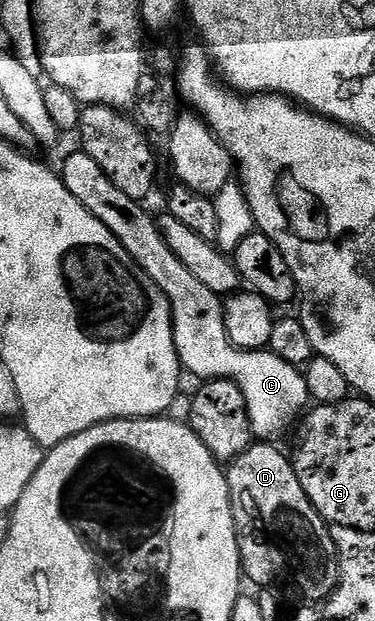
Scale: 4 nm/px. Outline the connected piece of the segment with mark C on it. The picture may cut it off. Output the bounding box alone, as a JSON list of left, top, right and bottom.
[61,149,309,441]

